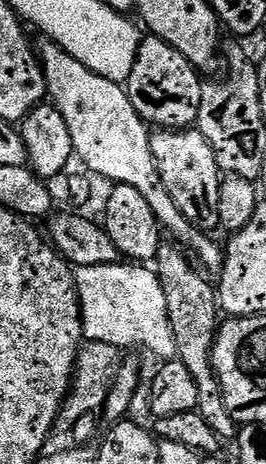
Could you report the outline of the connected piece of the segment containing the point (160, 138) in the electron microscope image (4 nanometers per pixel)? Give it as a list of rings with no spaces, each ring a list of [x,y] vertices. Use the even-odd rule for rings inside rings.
[[[158,130],[151,135],[150,145],[154,160],[158,163],[160,178],[172,202],[176,202],[180,214],[184,214],[184,218],[188,218],[199,232],[213,233],[213,228],[218,224],[218,204],[214,200],[222,196],[223,177],[216,162],[216,154],[204,134],[197,130]],[[209,192],[214,200],[207,204],[194,201],[204,199]]]

